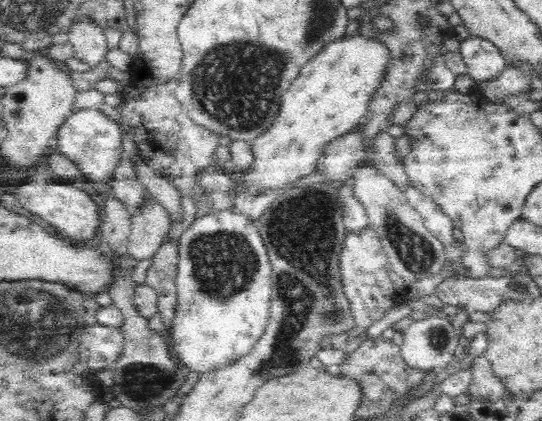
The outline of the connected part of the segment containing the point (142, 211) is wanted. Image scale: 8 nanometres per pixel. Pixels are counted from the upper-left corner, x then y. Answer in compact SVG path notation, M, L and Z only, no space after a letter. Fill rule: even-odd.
M144 187L144 199L132 216L127 255L139 262L149 259L165 241L171 226L171 215Z

